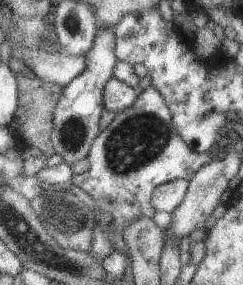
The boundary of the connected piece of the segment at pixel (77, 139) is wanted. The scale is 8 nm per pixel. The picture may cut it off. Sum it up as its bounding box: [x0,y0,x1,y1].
[51,27,116,165]

